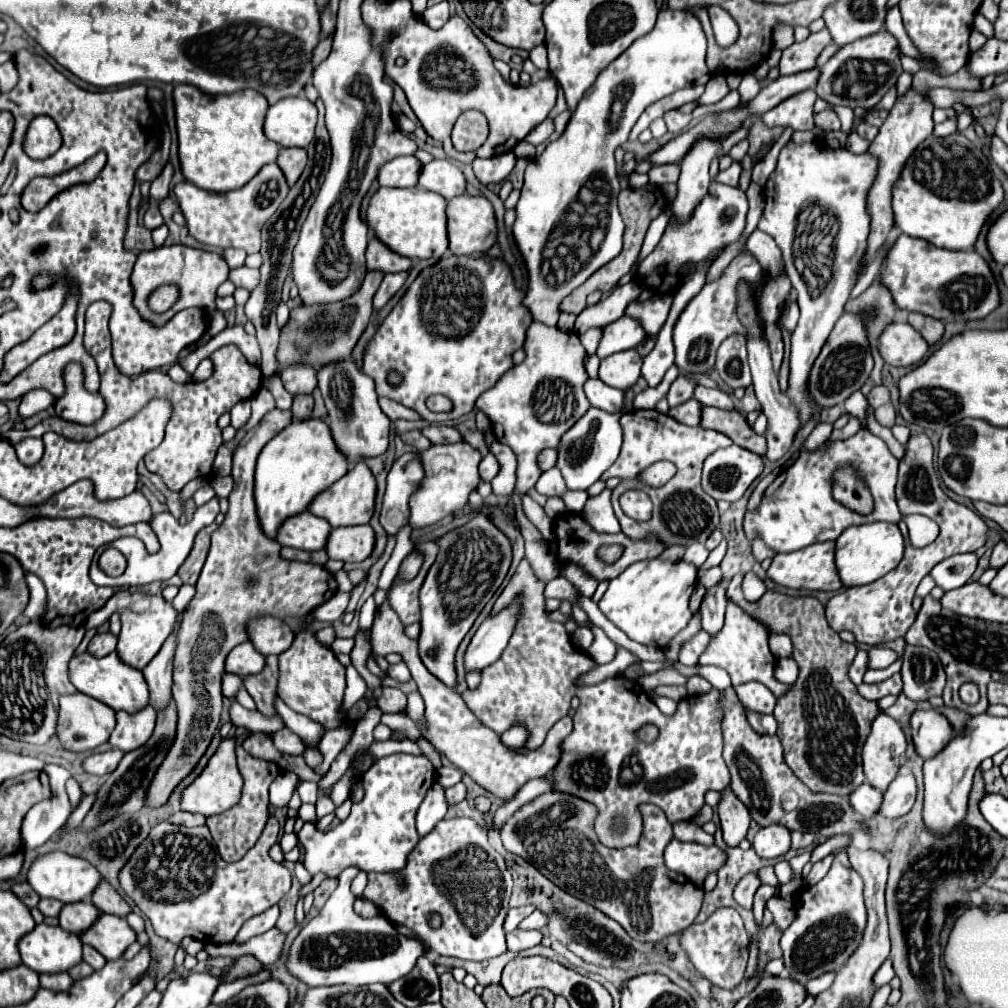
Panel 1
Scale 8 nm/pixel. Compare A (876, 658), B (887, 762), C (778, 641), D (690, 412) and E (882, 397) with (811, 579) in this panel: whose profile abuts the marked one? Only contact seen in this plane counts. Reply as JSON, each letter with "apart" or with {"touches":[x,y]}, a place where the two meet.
{"A":"apart","B":"apart","C":"apart","D":"apart","E":"apart"}

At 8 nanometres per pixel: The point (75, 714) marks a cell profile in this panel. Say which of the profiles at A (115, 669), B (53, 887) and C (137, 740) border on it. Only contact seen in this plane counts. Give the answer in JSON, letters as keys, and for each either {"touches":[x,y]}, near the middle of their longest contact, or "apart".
{"A":{"touches":[97,700]},"B":"apart","C":{"touches":[114,727]}}

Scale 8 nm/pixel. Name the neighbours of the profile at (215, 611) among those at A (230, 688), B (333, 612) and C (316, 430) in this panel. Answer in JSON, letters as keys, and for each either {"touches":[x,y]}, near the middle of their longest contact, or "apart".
{"A":{"touches":[221,685]},"B":{"touches":[325,601]},"C":{"touches":[254,482]}}

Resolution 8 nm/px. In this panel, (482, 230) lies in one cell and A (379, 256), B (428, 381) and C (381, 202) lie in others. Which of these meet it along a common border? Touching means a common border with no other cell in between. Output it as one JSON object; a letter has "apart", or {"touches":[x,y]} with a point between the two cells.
{"A":"apart","B":{"touches":[463,254]},"C":{"touches":[446,225]}}

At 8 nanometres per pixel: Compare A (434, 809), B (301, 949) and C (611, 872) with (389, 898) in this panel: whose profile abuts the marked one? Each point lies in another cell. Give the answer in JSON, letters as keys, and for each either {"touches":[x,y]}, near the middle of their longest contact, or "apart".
{"A":{"touches":[432,827]},"B":{"touches":[389,920]},"C":{"touches":[522,806]}}

